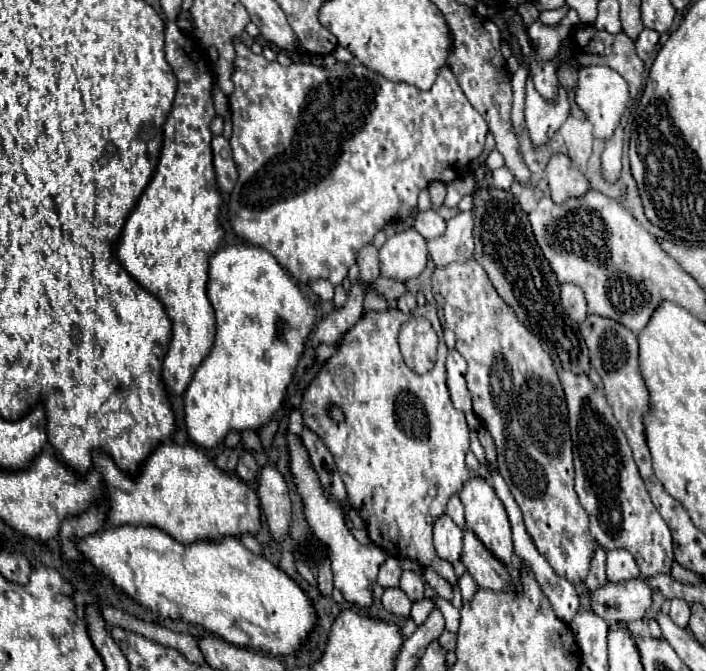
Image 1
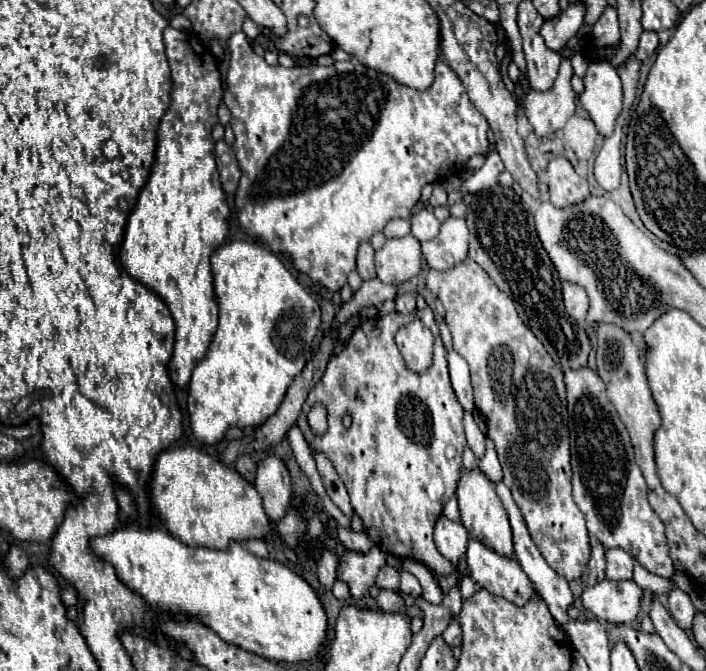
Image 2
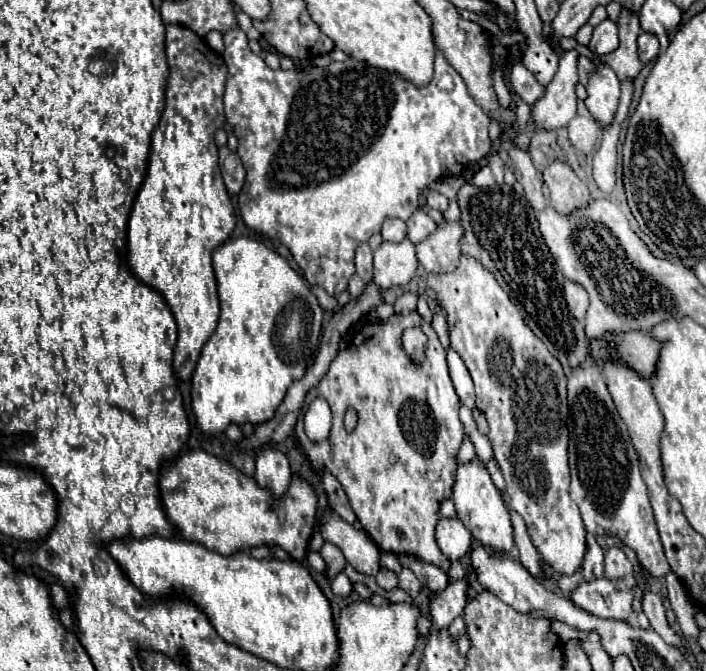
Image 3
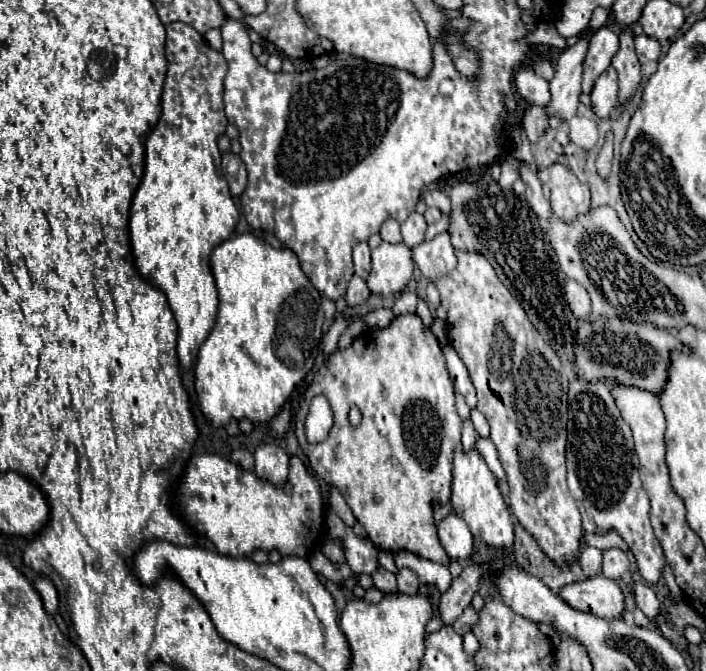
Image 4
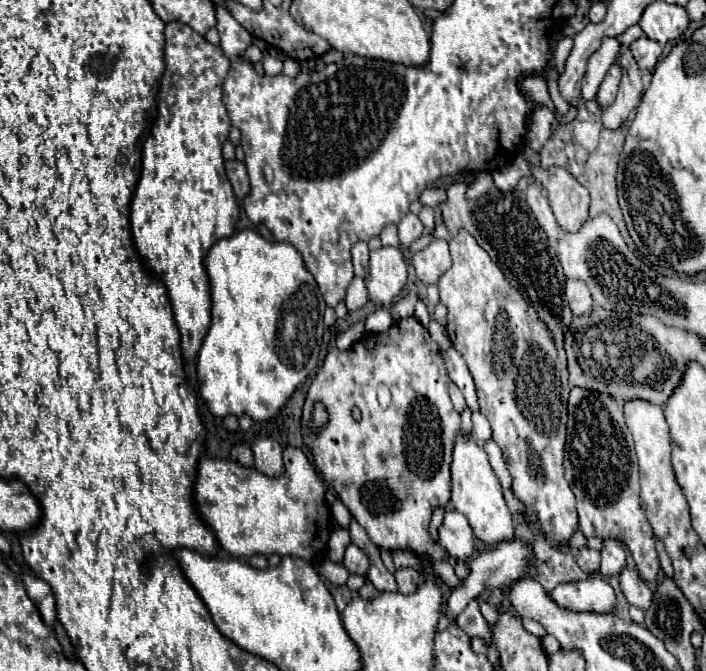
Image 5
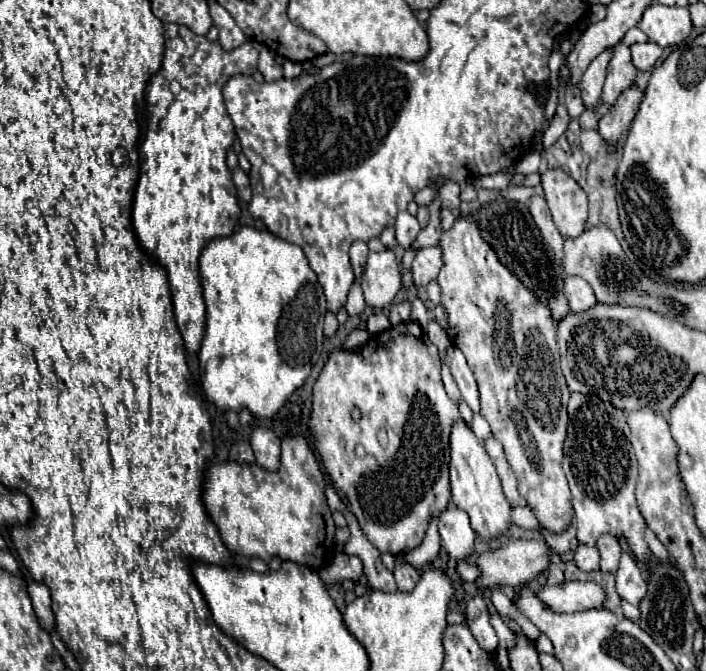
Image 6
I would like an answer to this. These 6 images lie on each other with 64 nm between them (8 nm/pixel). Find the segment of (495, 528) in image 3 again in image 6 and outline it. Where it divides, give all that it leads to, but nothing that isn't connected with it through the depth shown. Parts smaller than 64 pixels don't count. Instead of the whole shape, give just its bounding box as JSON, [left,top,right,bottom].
[450,420,512,540]

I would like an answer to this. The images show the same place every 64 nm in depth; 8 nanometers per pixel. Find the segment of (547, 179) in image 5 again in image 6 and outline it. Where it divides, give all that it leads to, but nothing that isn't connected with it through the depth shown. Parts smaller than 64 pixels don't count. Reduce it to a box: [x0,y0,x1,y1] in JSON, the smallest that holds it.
[542,168,588,236]

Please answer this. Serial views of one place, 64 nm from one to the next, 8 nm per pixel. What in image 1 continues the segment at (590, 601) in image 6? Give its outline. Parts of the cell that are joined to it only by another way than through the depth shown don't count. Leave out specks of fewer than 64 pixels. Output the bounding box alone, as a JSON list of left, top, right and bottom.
[590,578,652,624]

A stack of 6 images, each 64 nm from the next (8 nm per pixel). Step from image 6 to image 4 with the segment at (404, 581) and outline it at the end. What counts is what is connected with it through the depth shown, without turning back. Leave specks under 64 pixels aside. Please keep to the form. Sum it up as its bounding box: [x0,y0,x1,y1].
[396,568,420,596]

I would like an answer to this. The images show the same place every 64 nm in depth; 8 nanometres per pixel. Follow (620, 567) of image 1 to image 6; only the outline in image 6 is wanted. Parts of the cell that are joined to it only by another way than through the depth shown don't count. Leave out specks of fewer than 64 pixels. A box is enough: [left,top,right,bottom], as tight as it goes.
[596,534,622,574]

